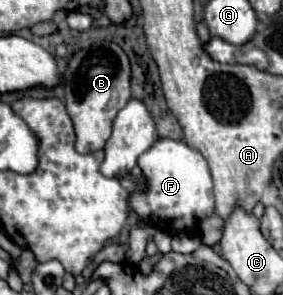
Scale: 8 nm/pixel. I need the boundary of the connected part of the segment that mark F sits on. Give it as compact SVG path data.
M160 138L156 140L150 150L146 150L140 158L138 158L138 166L142 170L142 174L148 180L148 190L142 194L134 194L130 198L130 206L132 210L138 214L138 218L166 230L166 226L170 228L170 232L176 230L184 230L184 228L192 228L196 220L200 220L206 214L214 212L214 194L212 194L212 176L210 176L210 168L206 158L190 148L184 140L172 140L172 138Z

